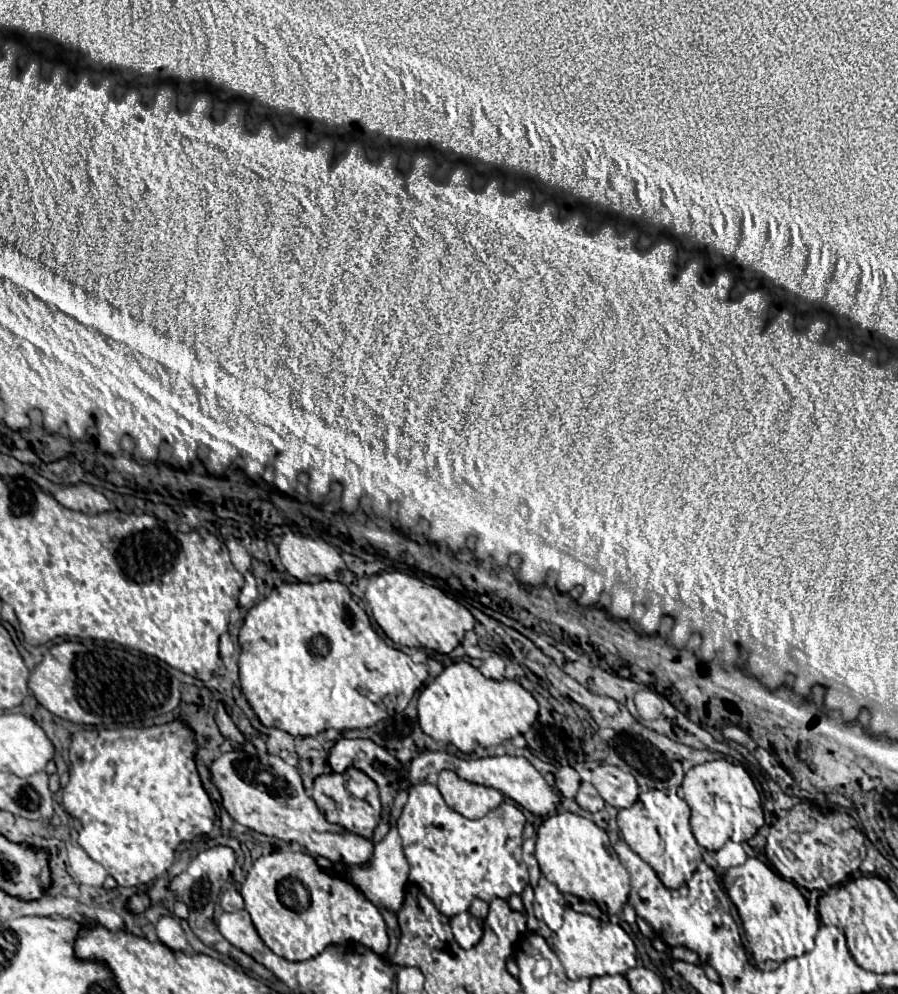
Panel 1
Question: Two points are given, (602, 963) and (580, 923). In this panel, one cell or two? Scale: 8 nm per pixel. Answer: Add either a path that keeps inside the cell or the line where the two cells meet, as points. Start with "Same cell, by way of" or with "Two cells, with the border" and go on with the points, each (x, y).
Same cell, by way of (584, 945)

